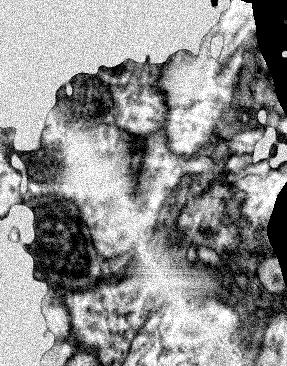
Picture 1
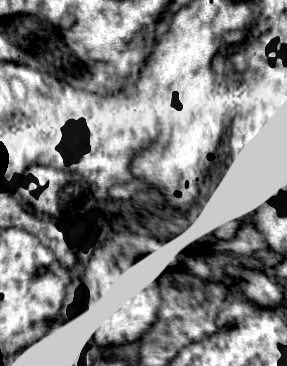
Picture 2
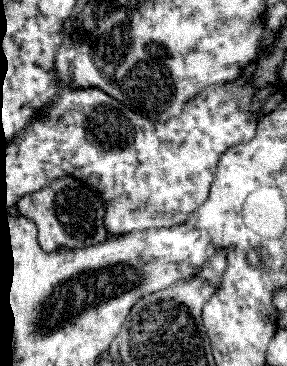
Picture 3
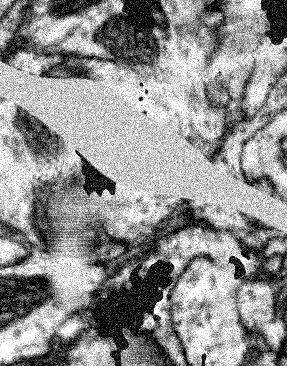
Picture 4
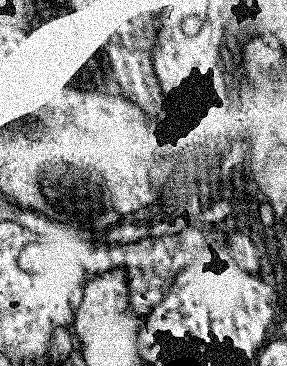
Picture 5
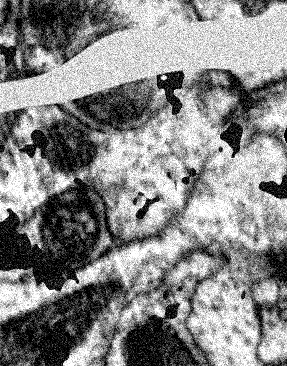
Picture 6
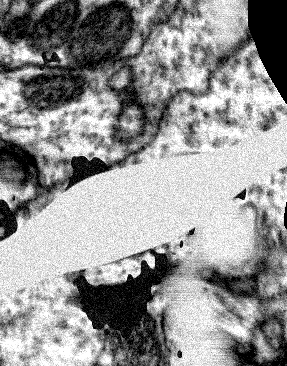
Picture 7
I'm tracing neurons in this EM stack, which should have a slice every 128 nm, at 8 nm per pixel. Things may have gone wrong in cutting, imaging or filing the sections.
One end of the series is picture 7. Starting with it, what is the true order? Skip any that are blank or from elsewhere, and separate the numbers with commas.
7, 3, 6, 4, 1, 5, 2

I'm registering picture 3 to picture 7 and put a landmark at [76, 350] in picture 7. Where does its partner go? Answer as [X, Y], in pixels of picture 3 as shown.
[101, 349]

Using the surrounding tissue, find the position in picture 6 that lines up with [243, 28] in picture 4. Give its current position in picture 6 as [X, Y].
[207, 5]

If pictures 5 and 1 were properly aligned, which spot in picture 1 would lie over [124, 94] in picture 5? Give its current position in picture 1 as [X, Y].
[106, 113]

